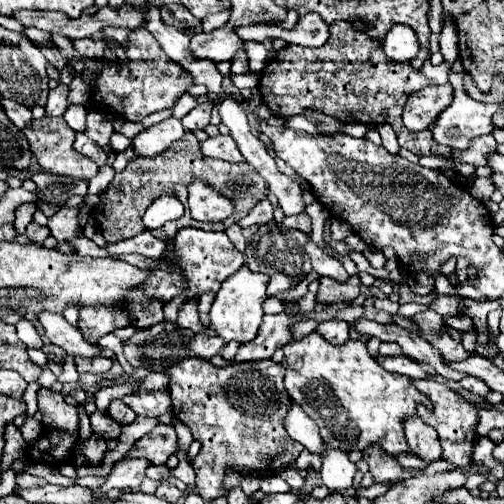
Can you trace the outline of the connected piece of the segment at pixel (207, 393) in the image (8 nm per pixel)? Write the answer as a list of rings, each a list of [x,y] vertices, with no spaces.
[[[186,357],[170,369],[168,391],[172,397],[172,413],[202,443],[200,453],[194,457],[194,471],[196,491],[206,501],[222,495],[228,465],[274,471],[294,463],[304,449],[282,427],[282,419],[286,419],[292,403],[284,387],[282,363],[260,359],[216,367],[208,359]]]

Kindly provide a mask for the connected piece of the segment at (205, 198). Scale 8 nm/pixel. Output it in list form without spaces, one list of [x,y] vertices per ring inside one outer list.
[[[194,179],[188,187],[188,205],[196,221],[224,221],[232,215],[234,205],[230,199],[218,195],[202,179]]]

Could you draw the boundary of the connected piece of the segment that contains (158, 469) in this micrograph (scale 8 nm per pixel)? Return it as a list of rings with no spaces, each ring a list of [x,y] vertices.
[[[165,464],[163,465],[151,465],[148,467],[148,471],[146,471],[146,475],[148,477],[152,477],[154,480],[162,481],[163,479],[168,479],[171,476],[171,469],[167,467]]]

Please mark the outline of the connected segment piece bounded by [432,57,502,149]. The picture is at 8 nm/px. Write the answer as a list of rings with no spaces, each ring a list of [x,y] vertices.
[[[458,57],[449,74],[449,83],[454,89],[454,99],[452,99],[450,107],[446,107],[446,111],[442,111],[442,115],[438,117],[436,127],[432,129],[434,139],[436,139],[438,143],[446,145],[446,147],[452,147],[452,149],[466,149],[476,137],[492,133],[492,131],[494,131],[492,117],[494,117],[494,113],[502,107],[500,103],[482,103],[482,101],[472,99],[463,89],[463,78],[465,74],[466,72],[462,67],[460,57]]]

